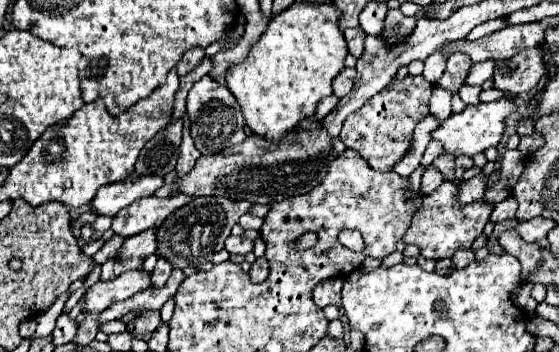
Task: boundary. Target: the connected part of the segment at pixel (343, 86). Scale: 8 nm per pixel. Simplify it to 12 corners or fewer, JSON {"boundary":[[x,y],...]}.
{"boundary":[[343,69],[333,81],[339,99],[353,89],[355,69]]}

